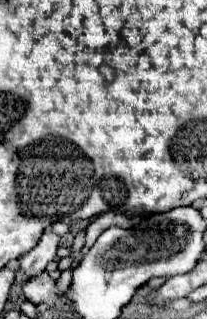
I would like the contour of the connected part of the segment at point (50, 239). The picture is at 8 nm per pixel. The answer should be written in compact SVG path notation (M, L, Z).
M44 233L40 243L28 251L26 255L22 255L18 261L20 261L20 271L26 273L26 277L34 277L34 275L40 275L46 265L50 261L54 261L56 257L56 249L58 249L58 243L60 243L60 235L56 233Z

